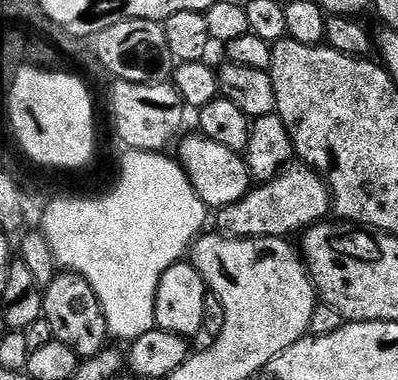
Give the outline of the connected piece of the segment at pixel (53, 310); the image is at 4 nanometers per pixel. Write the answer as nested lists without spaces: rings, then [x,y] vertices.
[[[70,272],[56,273],[55,279],[43,292],[43,317],[53,328],[53,339],[56,342],[73,348],[81,360],[90,360],[104,353],[106,342],[109,342],[105,312],[89,284],[80,274]]]

